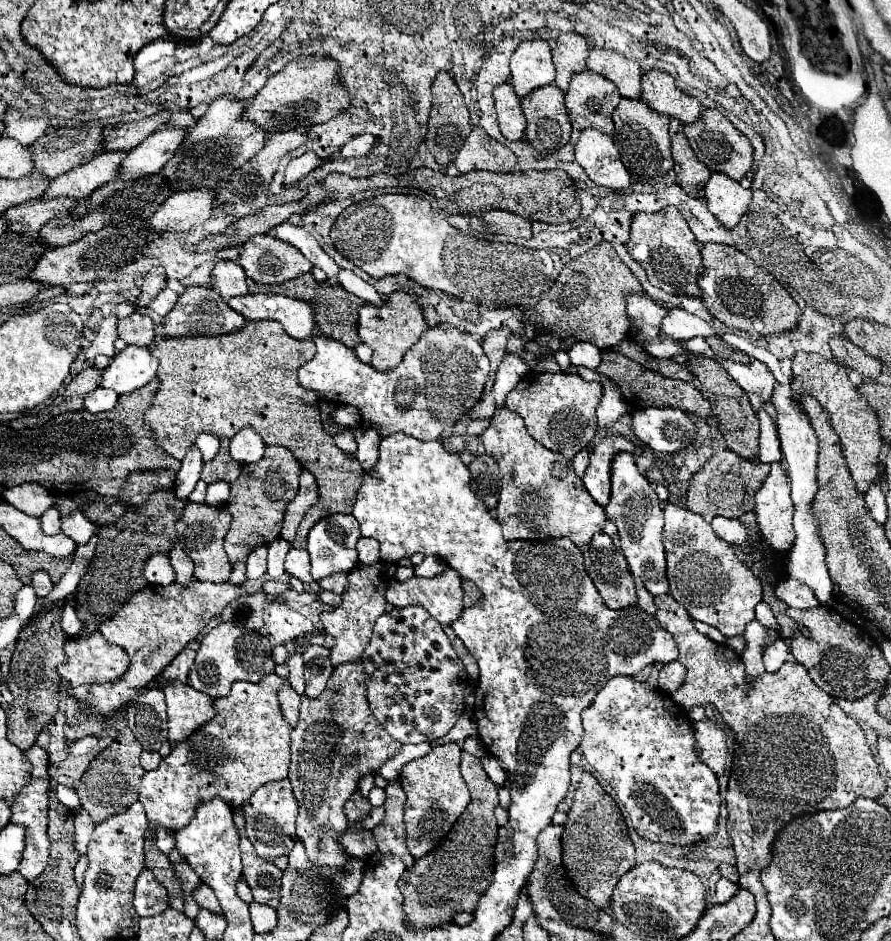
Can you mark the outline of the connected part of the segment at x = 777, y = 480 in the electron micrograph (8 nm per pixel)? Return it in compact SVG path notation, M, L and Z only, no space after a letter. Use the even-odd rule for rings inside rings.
M781 461L771 463L771 473L767 477L767 481L763 483L763 487L757 491L755 495L755 515L757 515L757 523L763 531L763 535L769 539L769 543L777 549L777 551L789 551L793 541L795 541L795 531L791 525L793 519L793 501L791 501L791 485L789 485L789 477L787 471L783 469Z

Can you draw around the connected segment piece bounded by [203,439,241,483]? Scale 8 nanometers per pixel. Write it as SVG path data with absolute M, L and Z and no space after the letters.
M221 439L221 447L215 461L203 467L203 481L211 483L215 479L223 479L227 483L235 483L239 473L241 473L241 465L233 461L229 455L229 439Z

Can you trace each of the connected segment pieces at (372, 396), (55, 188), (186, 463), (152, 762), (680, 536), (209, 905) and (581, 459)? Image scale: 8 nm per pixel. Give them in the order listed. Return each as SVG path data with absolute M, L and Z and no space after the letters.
M453 329L453 333L423 333L421 339L405 353L401 365L393 371L383 373L375 371L371 365L361 363L353 349L331 337L313 337L313 341L317 345L317 353L311 361L299 367L299 385L309 391L315 391L317 397L327 403L333 401L357 407L361 411L363 425L375 429L381 439L393 433L405 433L421 441L441 439L445 431L449 431L479 401L485 381L489 377L489 359L485 357L483 347L459 329Z
M107 151L95 155L91 161L59 175L53 179L41 199L53 199L53 197L71 197L71 199L85 199L91 191L101 187L103 183L115 179L119 163L127 151Z
M191 447L185 455L185 459L181 461L181 469L177 473L177 479L175 479L175 497L181 499L181 501L187 501L189 493L195 489L197 481L199 481L199 475L201 475L201 467L203 467L203 461L201 461L201 453L197 447Z
M143 751L143 753L141 753L141 767L143 767L145 771L155 769L159 763L161 763L159 751Z
M673 503L665 505L663 511L663 545L667 557L669 593L695 621L717 627L729 639L741 635L745 625L755 619L755 605L761 601L761 581L735 557L731 545L713 533L711 525L701 515Z
M201 883L201 887L197 887L197 889L193 891L193 899L195 899L201 907L205 907L205 909L215 911L215 913L221 913L221 907L219 907L219 901L217 901L213 889L207 887L205 883Z
M589 451L577 453L572 459L572 465L575 473L577 473L577 477L583 477L583 475L585 475L585 469L587 469L587 465L589 465Z

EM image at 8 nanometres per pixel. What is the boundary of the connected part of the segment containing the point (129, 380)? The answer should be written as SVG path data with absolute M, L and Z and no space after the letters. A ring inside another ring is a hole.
M127 347L115 355L111 365L103 371L101 387L115 389L119 395L147 385L157 375L159 361L147 347Z

